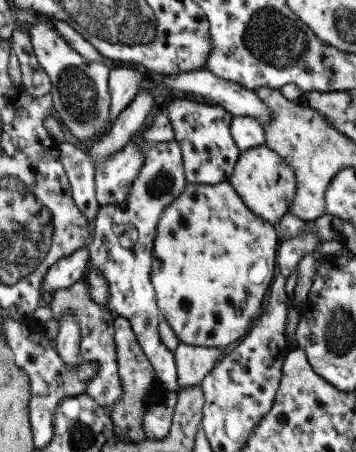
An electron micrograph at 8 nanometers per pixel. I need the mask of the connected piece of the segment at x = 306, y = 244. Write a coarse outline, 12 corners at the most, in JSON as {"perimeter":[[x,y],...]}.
{"perimeter":[[311,232],[279,240],[276,265],[290,273],[318,249]]}

